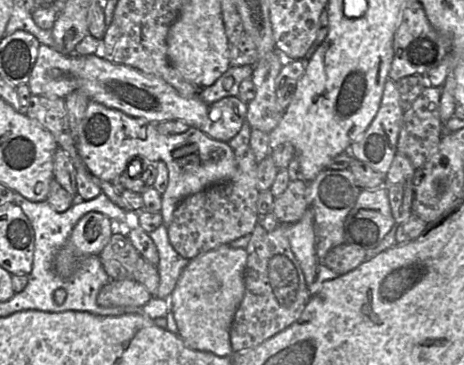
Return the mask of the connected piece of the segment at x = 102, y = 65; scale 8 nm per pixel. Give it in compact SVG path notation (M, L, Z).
M40 44L27 85L32 95L65 99L71 92L80 90L89 100L108 108L117 109L131 117L143 118L151 123L183 121L190 128L201 128L207 116L208 105L199 96L186 98L160 77L136 68L117 64L107 57L90 55L64 55Z

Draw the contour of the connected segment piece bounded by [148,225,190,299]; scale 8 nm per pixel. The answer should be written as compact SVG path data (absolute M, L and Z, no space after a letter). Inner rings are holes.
M165 225L159 226L155 231L148 234L155 243L159 254L159 262L156 267L160 276L160 284L156 297L169 299L183 269L190 260L182 257L173 248Z

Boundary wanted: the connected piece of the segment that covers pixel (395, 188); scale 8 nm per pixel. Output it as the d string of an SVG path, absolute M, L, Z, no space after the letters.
M396 153L386 174L384 187L388 192L391 212L397 225L405 223L413 214L415 171L405 155Z

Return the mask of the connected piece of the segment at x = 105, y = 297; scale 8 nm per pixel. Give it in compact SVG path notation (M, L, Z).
M134 279L111 280L100 290L97 303L102 307L143 307L153 296Z

